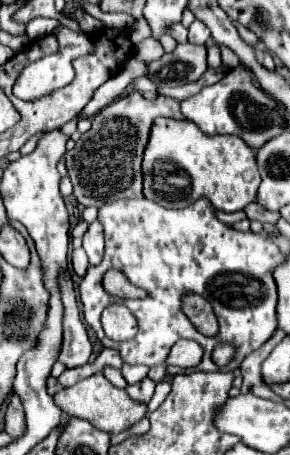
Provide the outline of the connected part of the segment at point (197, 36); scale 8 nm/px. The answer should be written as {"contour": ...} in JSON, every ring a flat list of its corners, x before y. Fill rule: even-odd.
{"contour":[[195,20,189,26,189,42,191,44,205,44,209,38,211,38,211,32,209,32,209,28,201,20]]}

